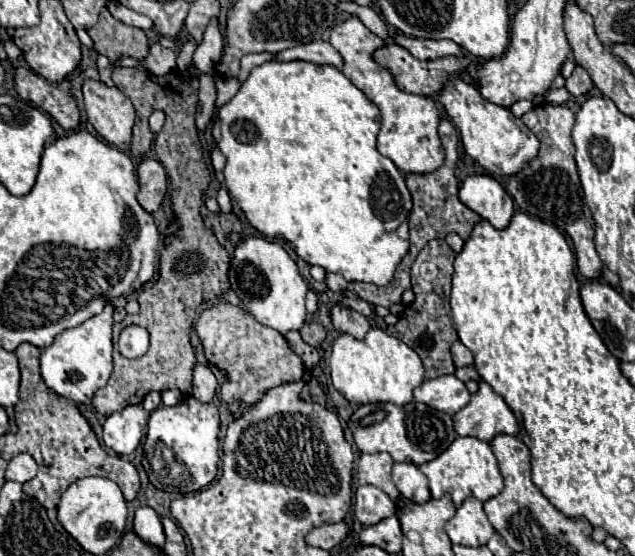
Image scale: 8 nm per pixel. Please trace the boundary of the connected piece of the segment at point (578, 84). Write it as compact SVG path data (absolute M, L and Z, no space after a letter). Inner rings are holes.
M576 66L572 76L566 80L566 90L572 96L580 96L580 94L586 94L590 88L592 88L592 78L588 76L588 72L582 66Z

